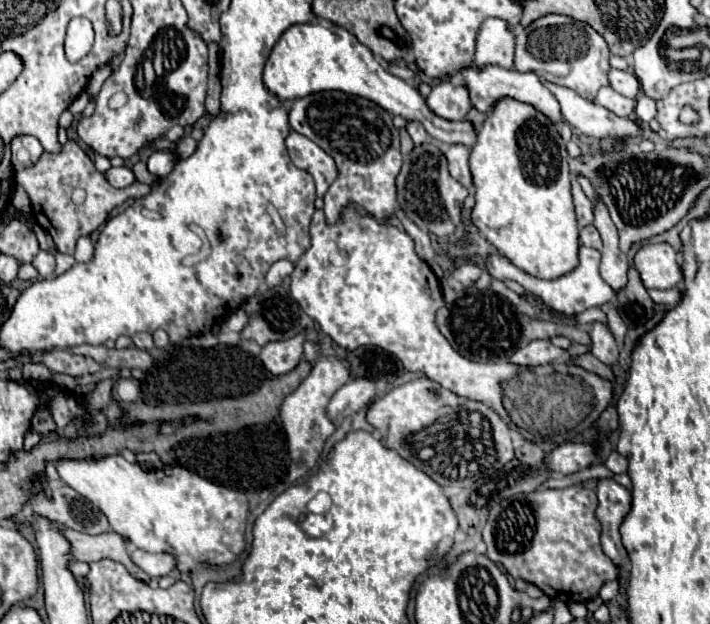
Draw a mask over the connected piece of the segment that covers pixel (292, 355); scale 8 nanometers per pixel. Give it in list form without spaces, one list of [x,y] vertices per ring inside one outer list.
[[[296,335],[286,341],[268,343],[262,347],[260,359],[264,367],[274,375],[290,373],[302,359],[302,343],[304,343],[304,335]]]

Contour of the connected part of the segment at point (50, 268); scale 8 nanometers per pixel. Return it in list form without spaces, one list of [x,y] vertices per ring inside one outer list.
[[[40,251],[40,253],[34,257],[32,265],[36,267],[38,275],[44,277],[44,279],[52,277],[52,275],[54,275],[54,269],[56,269],[56,261],[54,261],[54,255],[52,255],[50,251]]]

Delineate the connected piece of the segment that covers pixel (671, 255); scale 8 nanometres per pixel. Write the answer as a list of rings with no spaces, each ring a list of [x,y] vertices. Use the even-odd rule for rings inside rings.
[[[668,243],[644,245],[634,257],[634,267],[640,271],[640,277],[646,289],[674,289],[682,283],[682,269],[678,265],[678,253]]]

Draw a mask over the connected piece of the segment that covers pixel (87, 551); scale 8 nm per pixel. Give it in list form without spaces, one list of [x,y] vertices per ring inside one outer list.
[[[68,527],[62,529],[64,537],[70,541],[70,555],[74,561],[84,561],[84,563],[92,563],[92,561],[100,561],[100,559],[112,559],[122,563],[128,573],[144,583],[150,583],[150,577],[132,563],[132,559],[126,553],[126,541],[110,531],[110,533],[100,533],[100,535],[88,535],[88,533],[80,533],[80,531],[72,531]]]

